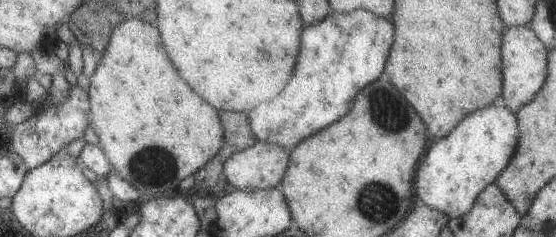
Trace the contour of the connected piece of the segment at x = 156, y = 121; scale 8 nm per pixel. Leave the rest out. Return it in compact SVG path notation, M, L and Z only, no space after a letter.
M127 19L111 31L109 44L89 78L91 127L99 137L112 169L142 195L159 197L178 192L180 181L203 168L223 146L224 128L218 111L198 97L172 65L156 25Z

